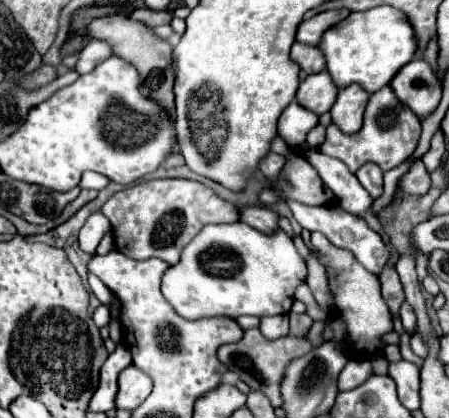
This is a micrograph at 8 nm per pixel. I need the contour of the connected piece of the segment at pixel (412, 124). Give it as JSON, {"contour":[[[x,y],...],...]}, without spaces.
{"contour":[[[385,86],[371,96],[365,110],[363,128],[355,134],[343,134],[335,124],[329,124],[327,138],[319,146],[319,152],[343,160],[353,174],[367,162],[373,162],[383,172],[387,172],[399,166],[401,162],[405,162],[413,154],[419,142],[419,136],[421,136],[421,122],[417,120],[417,116],[397,100],[397,96],[391,92],[389,86]]]}

